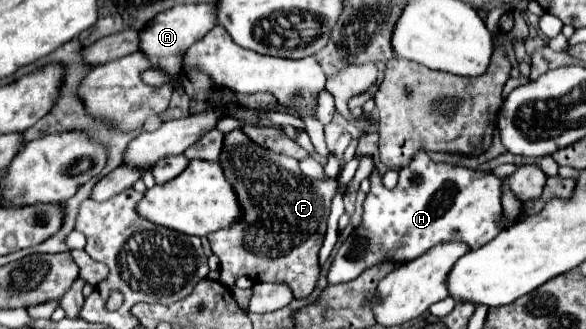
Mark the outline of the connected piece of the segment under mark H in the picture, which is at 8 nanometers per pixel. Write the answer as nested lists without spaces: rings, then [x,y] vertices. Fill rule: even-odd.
[[[426,151],[416,153],[410,165],[400,169],[400,181],[394,189],[382,185],[382,175],[374,167],[370,193],[364,199],[362,223],[342,241],[328,271],[328,283],[348,283],[366,269],[382,263],[414,261],[440,243],[460,241],[470,249],[478,249],[504,229],[500,197],[502,179],[496,173],[474,171],[452,163],[434,163]],[[414,175],[420,175],[418,183],[412,181]]]

